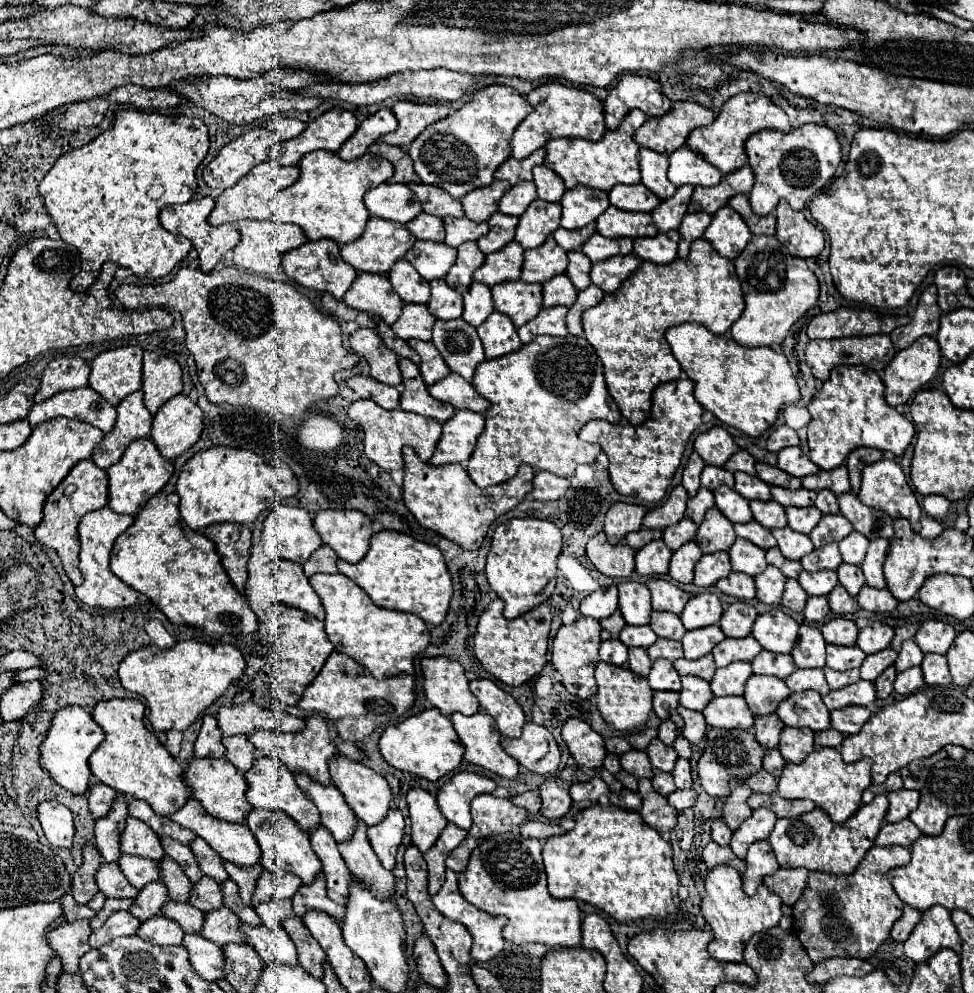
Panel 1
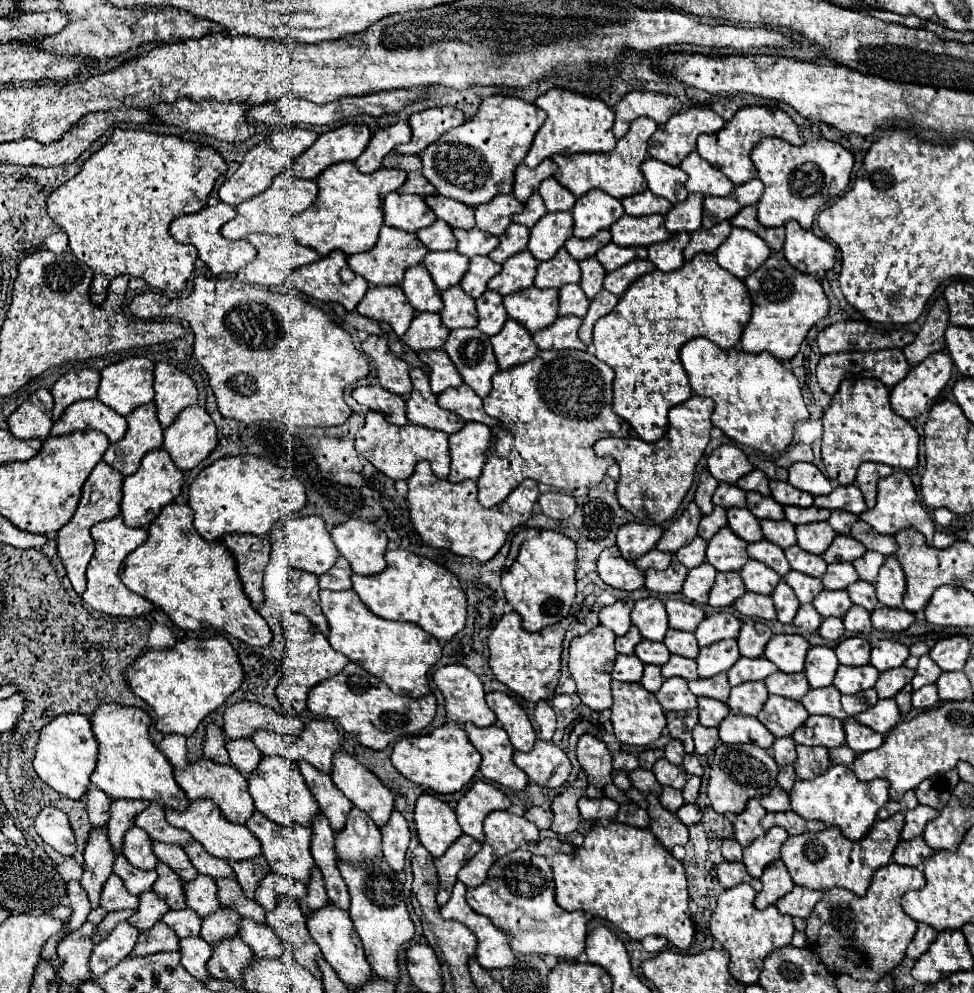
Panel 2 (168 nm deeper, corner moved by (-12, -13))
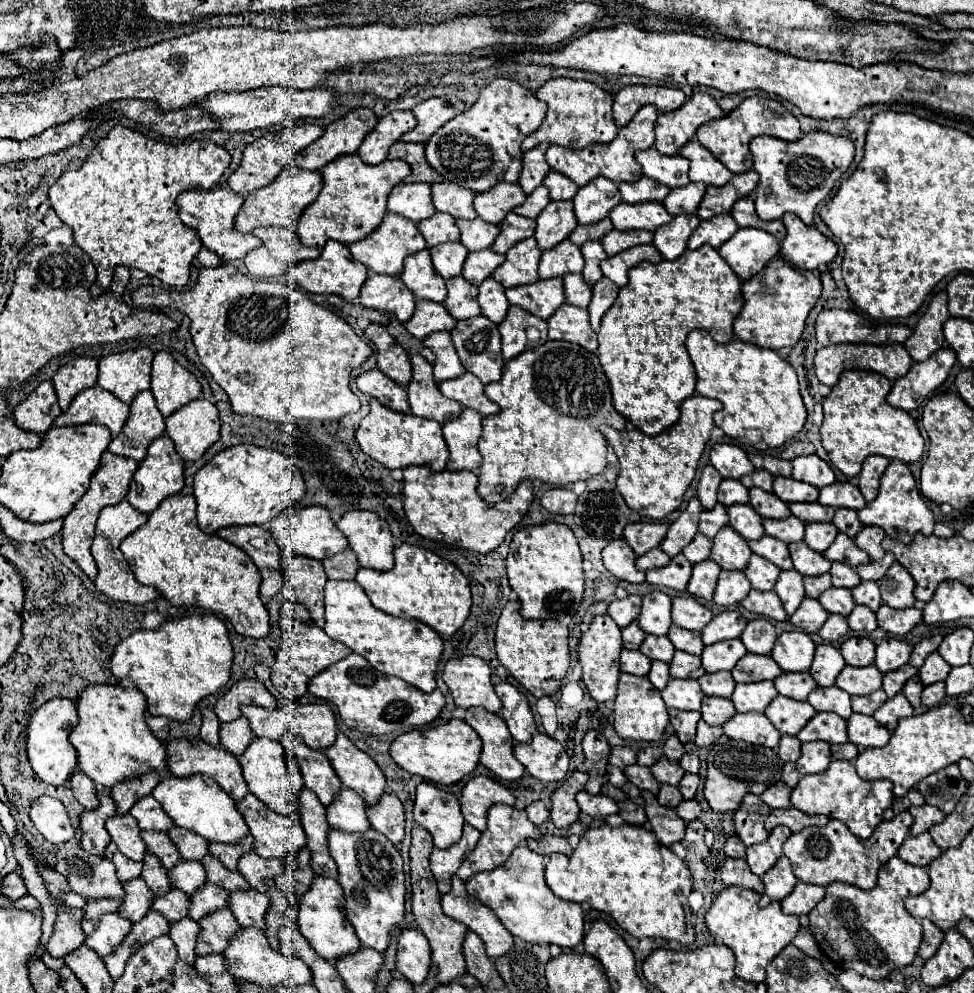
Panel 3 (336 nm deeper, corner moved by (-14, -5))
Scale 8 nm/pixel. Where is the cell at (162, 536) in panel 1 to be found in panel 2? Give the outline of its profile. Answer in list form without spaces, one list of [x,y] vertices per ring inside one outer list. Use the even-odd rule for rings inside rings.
[[[168,504],[148,528],[148,540],[126,556],[120,578],[124,586],[162,608],[182,630],[214,628],[252,646],[268,646],[272,632],[242,592],[236,560],[220,541],[206,542],[192,526],[188,504]]]

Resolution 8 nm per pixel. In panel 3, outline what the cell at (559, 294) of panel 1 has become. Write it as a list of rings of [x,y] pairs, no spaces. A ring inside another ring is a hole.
[[[566,274],[564,290],[566,290],[566,302],[588,308],[590,300],[592,300],[592,288],[586,284],[582,274]]]

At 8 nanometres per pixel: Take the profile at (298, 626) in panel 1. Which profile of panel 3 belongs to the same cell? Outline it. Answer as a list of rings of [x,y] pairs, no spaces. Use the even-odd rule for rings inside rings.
[[[284,602],[280,606],[280,628],[282,628],[282,640],[276,650],[274,664],[270,668],[270,680],[272,680],[274,688],[286,698],[296,700],[296,698],[304,696],[308,680],[314,674],[326,670],[330,664],[338,662],[350,654],[348,646],[332,640],[322,628],[318,628],[314,624],[314,620],[310,618],[310,612],[300,602]]]

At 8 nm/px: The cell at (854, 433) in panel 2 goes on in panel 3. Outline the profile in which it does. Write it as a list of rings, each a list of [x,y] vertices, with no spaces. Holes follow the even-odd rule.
[[[846,370],[838,384],[822,400],[824,422],[820,428],[822,446],[828,452],[830,462],[848,478],[854,478],[862,470],[862,462],[868,456],[882,454],[890,460],[902,460],[906,464],[918,462],[924,454],[924,438],[908,412],[892,408],[886,402],[892,384],[878,372]],[[866,374],[866,376],[862,376]]]

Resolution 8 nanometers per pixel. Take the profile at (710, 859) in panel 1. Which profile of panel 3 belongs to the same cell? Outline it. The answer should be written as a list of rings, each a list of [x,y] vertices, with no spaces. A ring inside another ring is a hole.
[[[728,858],[722,866],[722,880],[726,886],[740,886],[740,888],[750,888],[756,892],[764,892],[764,884],[758,876],[754,876],[746,864],[746,860],[736,860]]]

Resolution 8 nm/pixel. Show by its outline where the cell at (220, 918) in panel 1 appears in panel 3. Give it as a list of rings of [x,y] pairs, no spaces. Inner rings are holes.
[[[202,884],[202,888],[198,888],[192,896],[190,896],[190,904],[188,904],[188,916],[192,920],[200,920],[202,916],[228,906],[228,890],[224,890],[222,886],[216,884]]]

